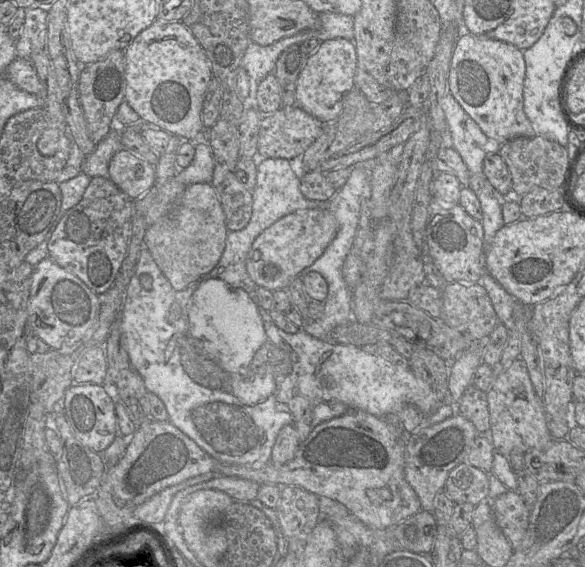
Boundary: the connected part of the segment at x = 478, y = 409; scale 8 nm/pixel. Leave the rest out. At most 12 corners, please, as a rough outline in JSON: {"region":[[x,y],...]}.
{"region":[[471,384],[459,402],[459,413],[488,434],[486,392]]}

